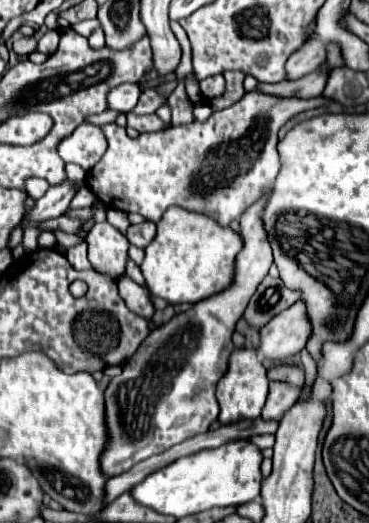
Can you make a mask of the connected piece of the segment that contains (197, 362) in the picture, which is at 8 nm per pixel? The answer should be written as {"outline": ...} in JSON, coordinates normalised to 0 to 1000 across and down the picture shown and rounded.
{"outline":[[[732,365],[699,380],[699,388],[678,392],[656,415],[650,415],[650,442],[661,457],[661,476],[645,484],[640,495],[640,526],[634,541],[591,560],[575,564],[553,576],[537,576],[520,591],[477,602],[461,618],[407,633],[407,641],[385,652],[385,663],[331,698],[331,713],[309,721],[282,751],[287,759],[287,816],[293,816],[293,836],[298,847],[276,870],[276,901],[293,912],[325,908],[347,897],[358,897],[369,885],[428,870],[537,828],[558,828],[564,816],[591,801],[591,767],[585,767],[585,732],[596,721],[612,713],[612,694],[618,683],[634,667],[629,656],[629,637],[656,606],[656,595],[667,591],[667,579],[688,564],[699,541],[715,533],[737,507],[737,472],[732,461],[721,457],[721,438],[710,434],[710,392],[721,392]]]}

